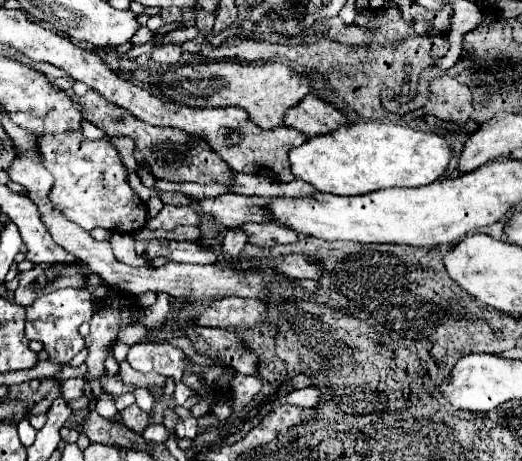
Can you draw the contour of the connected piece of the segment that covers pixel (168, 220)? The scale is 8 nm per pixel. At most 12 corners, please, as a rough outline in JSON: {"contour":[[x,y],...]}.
{"contour":[[164,206],[148,218],[150,230],[198,226],[200,216],[190,206]]}

